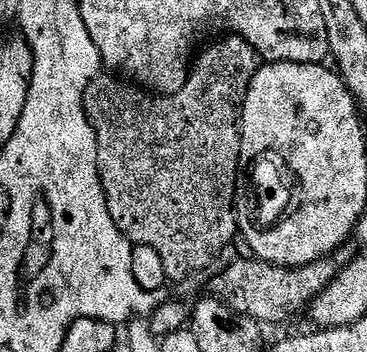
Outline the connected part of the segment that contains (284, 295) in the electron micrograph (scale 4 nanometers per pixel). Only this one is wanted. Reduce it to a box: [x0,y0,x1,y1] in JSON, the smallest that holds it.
[220,258,338,326]

